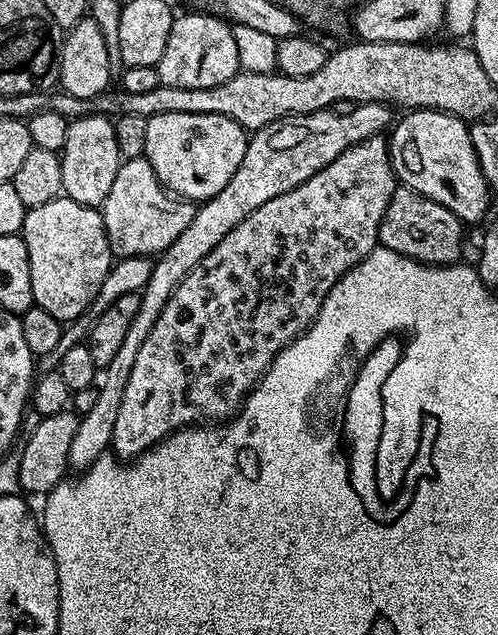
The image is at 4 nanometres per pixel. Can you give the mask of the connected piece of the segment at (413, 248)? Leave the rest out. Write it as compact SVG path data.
M398 187L386 207L386 215L382 215L379 244L390 251L398 251L398 255L412 257L423 265L454 265L461 260L460 252L464 249L464 241L460 236L464 229L462 222L446 207L434 203L434 199L426 199L426 195L413 189Z

